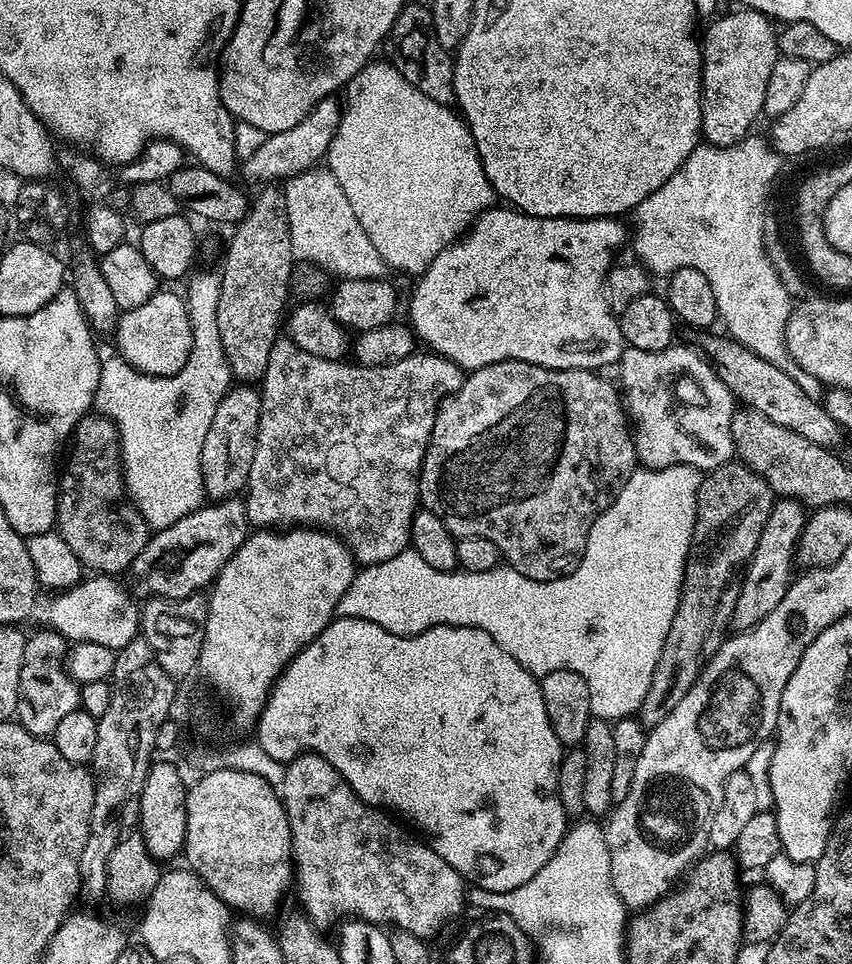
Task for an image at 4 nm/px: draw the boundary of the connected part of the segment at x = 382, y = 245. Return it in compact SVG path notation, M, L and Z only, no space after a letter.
M369 62L360 71L358 83L347 85L348 105L347 102L343 105L337 133L326 155L326 167L338 178L338 186L342 186L354 218L358 218L366 238L370 238L385 265L419 274L426 271L443 248L461 239L480 215L493 207L492 183L463 119L449 105L426 98L391 63L376 63Z

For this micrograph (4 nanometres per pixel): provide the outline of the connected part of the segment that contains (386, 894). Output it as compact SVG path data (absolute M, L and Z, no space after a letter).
M301 752L293 760L287 761L284 772L284 781L278 784L280 802L286 810L286 818L290 822L288 835L292 845L292 860L294 861L294 888L300 891L300 904L305 916L321 930L328 930L332 923L343 921L345 918L355 918L358 920L368 920L371 924L389 926L393 924L396 928L401 928L404 932L409 932L412 936L432 936L439 928L444 928L463 908L466 908L466 881L463 876L459 876L450 866L450 862L443 860L423 839L415 840L408 832L403 832L395 819L387 820L385 813L381 809L371 805L368 801L360 797L360 793L352 789L350 784L326 762L317 752Z

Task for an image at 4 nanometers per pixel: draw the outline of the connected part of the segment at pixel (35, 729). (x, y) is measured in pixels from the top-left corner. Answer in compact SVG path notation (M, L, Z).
M36 630L24 642L22 674L20 675L20 701L16 703L18 723L27 732L41 738L51 737L53 730L74 709L80 707L80 685L68 675L66 657L69 641L51 630Z

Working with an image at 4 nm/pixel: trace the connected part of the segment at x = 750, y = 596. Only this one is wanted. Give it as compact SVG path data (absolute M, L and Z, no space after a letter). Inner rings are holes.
M777 499L772 506L772 513L762 530L762 538L758 538L758 546L749 558L744 581L738 584L738 600L734 605L734 614L731 627L736 632L744 632L753 628L770 610L786 598L786 590L794 579L794 565L796 564L796 544L804 529L806 509L798 500ZM748 572L748 573L747 573Z

